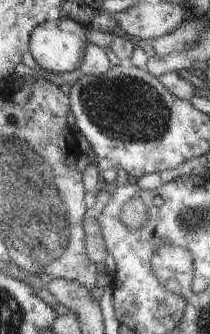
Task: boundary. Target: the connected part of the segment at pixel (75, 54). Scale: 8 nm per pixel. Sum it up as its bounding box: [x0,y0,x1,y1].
[31,18,91,75]

